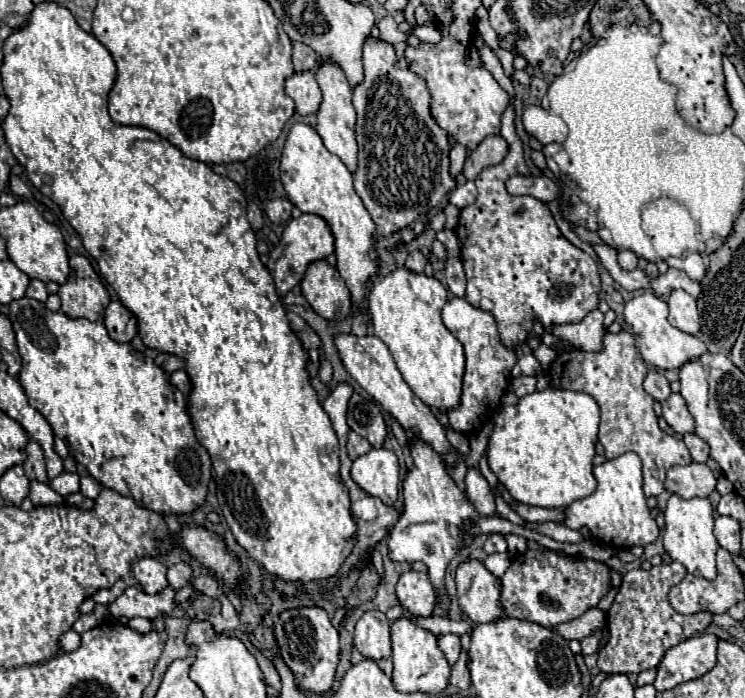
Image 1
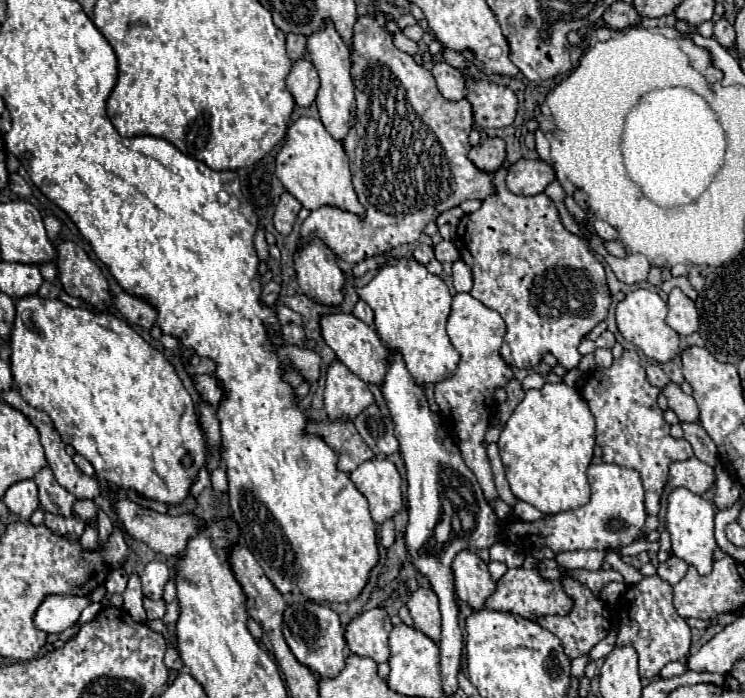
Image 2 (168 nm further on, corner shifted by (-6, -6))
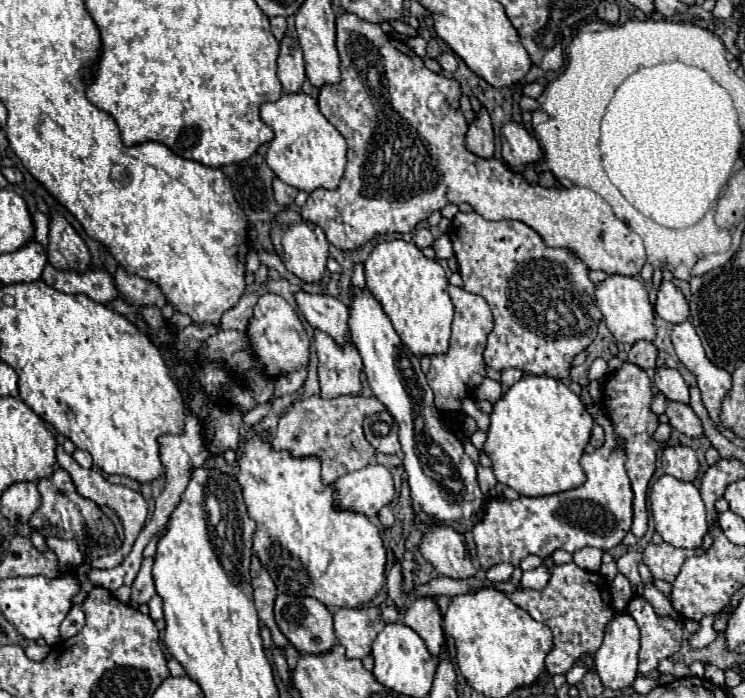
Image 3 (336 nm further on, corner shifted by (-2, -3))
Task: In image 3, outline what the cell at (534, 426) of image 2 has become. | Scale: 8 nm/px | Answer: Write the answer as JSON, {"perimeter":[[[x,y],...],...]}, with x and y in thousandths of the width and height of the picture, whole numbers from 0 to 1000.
{"perimeter":[[[711,537],[690,549],[674,566],[674,572],[663,577],[650,646],[658,652],[660,675],[671,692],[687,698],[701,712],[733,712],[733,709],[765,703],[787,689],[787,681],[779,669],[779,655],[792,632],[795,612],[797,612],[797,600],[784,586],[779,569],[770,566],[752,543]]]}

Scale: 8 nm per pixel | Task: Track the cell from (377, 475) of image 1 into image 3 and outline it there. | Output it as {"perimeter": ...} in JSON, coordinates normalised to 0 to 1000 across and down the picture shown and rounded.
{"perimeter":[[[491,666],[489,672],[459,681],[448,692],[454,726],[489,735],[502,744],[507,732],[529,718],[529,689],[515,666]]]}

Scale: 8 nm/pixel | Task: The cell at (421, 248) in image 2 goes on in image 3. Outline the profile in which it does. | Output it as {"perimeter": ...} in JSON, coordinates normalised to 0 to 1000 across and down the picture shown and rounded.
{"perimeter":[[[561,328],[556,337],[553,337],[553,348],[561,354],[561,357],[572,357],[572,354],[580,354],[583,348],[583,340],[574,328]]]}

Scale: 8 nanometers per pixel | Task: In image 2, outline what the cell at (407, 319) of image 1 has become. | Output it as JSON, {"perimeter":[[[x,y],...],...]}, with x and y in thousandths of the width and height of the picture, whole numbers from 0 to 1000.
{"perimeter":[[[537,370],[532,378],[518,378],[486,413],[478,415],[497,436],[505,453],[505,479],[523,501],[540,501],[545,527],[561,547],[585,550],[615,524],[617,507],[604,493],[599,458],[604,450],[607,424],[591,395],[583,395],[556,370]]]}

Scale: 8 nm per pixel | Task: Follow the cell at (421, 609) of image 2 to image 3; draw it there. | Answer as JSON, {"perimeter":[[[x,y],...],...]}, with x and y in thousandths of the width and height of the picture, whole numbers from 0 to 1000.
{"perimeter":[[[561,855],[542,878],[542,893],[553,898],[572,921],[574,933],[585,941],[596,924],[593,881],[580,855]]]}

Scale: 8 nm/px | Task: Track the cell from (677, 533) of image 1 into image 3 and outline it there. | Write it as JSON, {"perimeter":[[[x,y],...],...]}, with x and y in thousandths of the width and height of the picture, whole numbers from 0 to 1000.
{"perimeter":[[[889,681],[872,703],[872,729],[878,741],[878,755],[889,766],[894,778],[915,787],[937,787],[942,784],[942,769],[950,761],[948,726],[940,712],[940,703],[929,692],[918,692],[899,681]]]}

